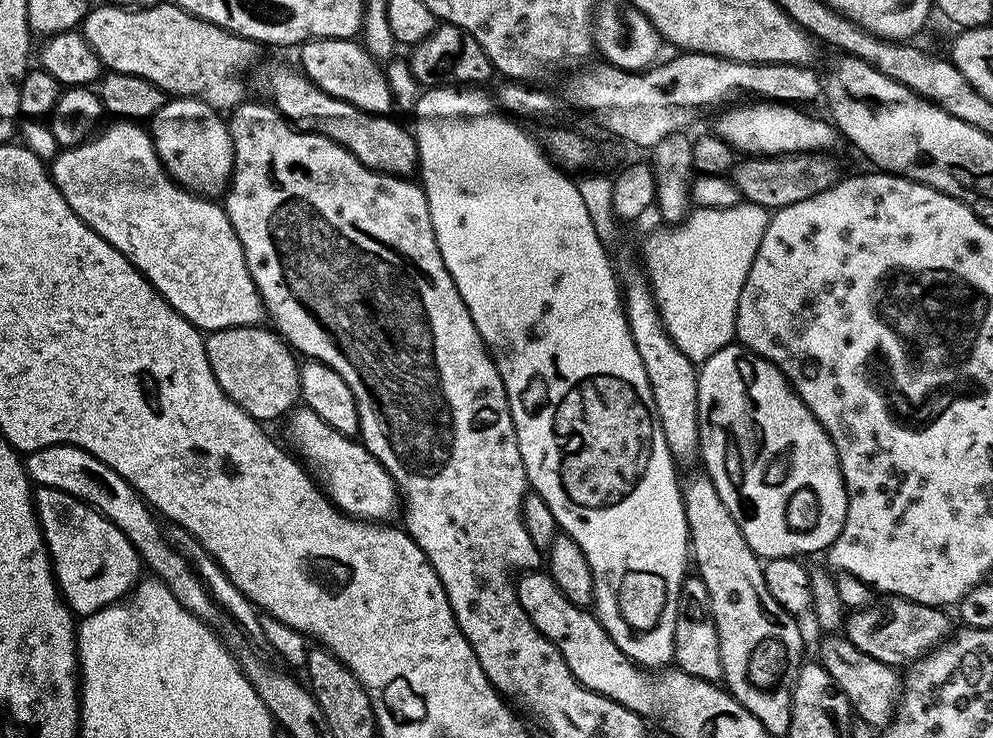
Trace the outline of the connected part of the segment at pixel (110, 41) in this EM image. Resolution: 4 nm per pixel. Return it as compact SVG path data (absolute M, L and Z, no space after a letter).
M153 2L148 8L125 8L116 4L89 7L88 15L82 21L86 42L94 54L98 54L105 69L122 74L138 74L138 78L154 82L165 94L173 97L194 96L217 110L231 110L245 99L244 80L240 75L244 71L247 73L257 63L258 46L253 40L235 36L210 22L194 18L174 2Z

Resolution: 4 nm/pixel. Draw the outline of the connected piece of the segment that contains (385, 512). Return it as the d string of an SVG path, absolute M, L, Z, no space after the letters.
M300 406L287 417L288 440L324 475L323 487L341 512L369 522L387 521L398 508L398 489L382 465L374 459L359 439L351 440L339 432L339 427L323 420L313 408Z

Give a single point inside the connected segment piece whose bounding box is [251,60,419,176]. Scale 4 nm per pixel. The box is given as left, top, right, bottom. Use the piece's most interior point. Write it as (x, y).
(379, 142)

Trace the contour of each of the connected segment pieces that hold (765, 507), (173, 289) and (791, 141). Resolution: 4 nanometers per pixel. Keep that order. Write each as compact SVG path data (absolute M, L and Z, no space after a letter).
M733 342L727 344L725 348L719 348L715 354L709 356L707 360L699 365L698 375L698 426L700 427L700 442L698 452L704 455L703 471L714 482L726 510L738 522L740 533L746 538L750 550L761 558L773 560L790 556L793 558L803 557L803 552L820 552L832 547L833 542L838 538L838 534L844 528L846 522L846 510L848 509L848 489L844 483L844 475L840 469L840 456L836 452L834 442L828 436L828 432L821 426L816 415L804 405L802 398L788 382L787 376L776 368L768 360L763 360L761 356Z
M117 119L105 130L101 136L93 135L83 142L77 142L63 150L57 151L56 155L50 161L50 175L56 189L62 194L62 198L70 207L73 214L87 224L101 236L106 242L110 242L125 256L126 259L136 267L152 283L153 288L168 301L175 312L180 312L192 325L208 332L217 332L220 328L239 328L241 326L256 326L261 323L260 319L265 319L266 313L264 305L260 303L260 295L256 293L254 282L248 273L248 267L244 261L244 251L238 242L238 238L232 229L232 223L228 221L228 214L215 199L201 196L195 192L189 192L187 188L180 187L168 171L162 166L162 162L156 153L156 147L152 141L149 129L143 123L130 120Z
M765 98L757 99L756 102L740 104L737 108L725 107L725 112L716 124L715 131L723 140L730 142L737 153L761 156L783 156L785 152L827 153L838 141L835 123L827 119L815 120L804 113L803 107Z

